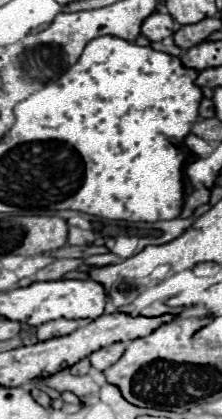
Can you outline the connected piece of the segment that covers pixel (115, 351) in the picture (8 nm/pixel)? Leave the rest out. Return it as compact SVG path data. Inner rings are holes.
M117 342L117 344L111 344L111 346L105 346L97 352L91 354L91 364L93 368L97 370L107 370L111 364L115 364L121 356L123 356L123 350L127 348L127 344L123 342Z

